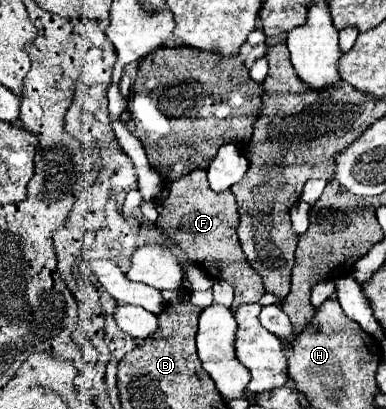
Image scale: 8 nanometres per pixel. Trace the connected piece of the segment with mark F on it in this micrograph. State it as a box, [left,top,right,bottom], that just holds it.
[154,169,264,309]

